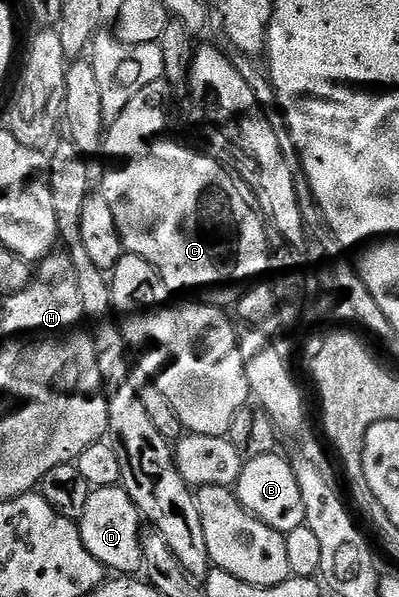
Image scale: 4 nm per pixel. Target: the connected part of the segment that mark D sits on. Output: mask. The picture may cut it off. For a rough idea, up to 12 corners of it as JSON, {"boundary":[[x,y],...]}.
{"boundary":[[120,485],[93,489],[78,524],[116,575],[143,570],[142,518]]}

